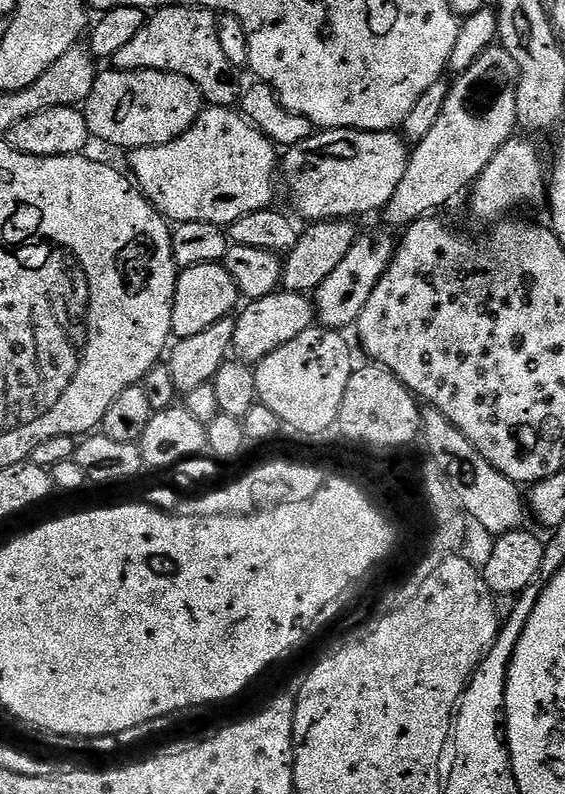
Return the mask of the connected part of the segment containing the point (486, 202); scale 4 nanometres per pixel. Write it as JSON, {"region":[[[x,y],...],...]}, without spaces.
{"region":[[[513,138],[506,141],[502,150],[494,154],[494,158],[482,170],[476,183],[470,189],[472,195],[472,216],[476,220],[496,222],[505,214],[512,214],[515,208],[523,204],[536,204],[546,196],[546,160],[528,140]]]}

